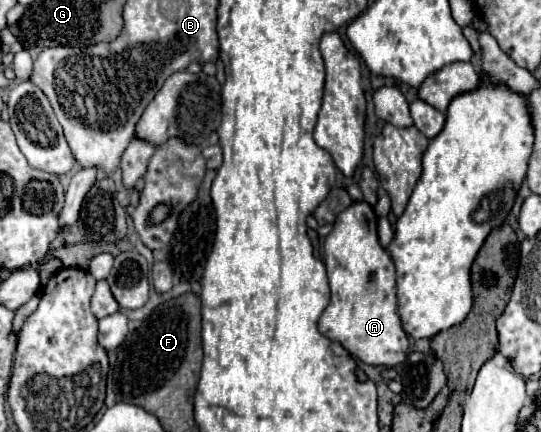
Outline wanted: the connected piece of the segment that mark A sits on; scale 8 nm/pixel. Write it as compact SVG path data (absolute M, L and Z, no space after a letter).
M366 201L352 203L338 213L334 229L324 241L324 263L332 299L318 321L318 331L344 345L354 359L394 367L406 359L410 341L398 315L394 261L378 241L376 219L374 209Z

